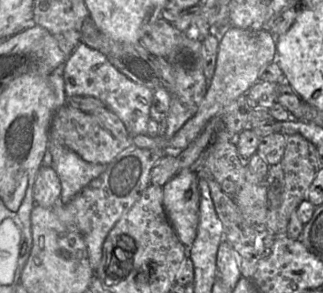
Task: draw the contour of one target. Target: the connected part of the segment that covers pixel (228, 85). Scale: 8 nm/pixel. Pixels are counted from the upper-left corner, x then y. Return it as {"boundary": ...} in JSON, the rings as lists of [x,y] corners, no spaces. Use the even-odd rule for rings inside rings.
{"boundary":[[[229,27],[220,39],[215,71],[196,113],[184,123],[172,138],[162,138],[159,134],[156,137],[132,135],[133,145],[141,149],[161,149],[166,152],[180,152],[185,149],[197,138],[212,117],[237,97],[245,94],[257,82],[260,71],[276,56],[276,39],[267,30]]]}

